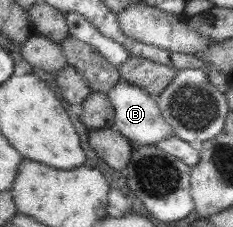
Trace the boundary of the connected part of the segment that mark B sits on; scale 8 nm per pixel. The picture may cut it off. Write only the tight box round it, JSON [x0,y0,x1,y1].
[106,79,172,146]

